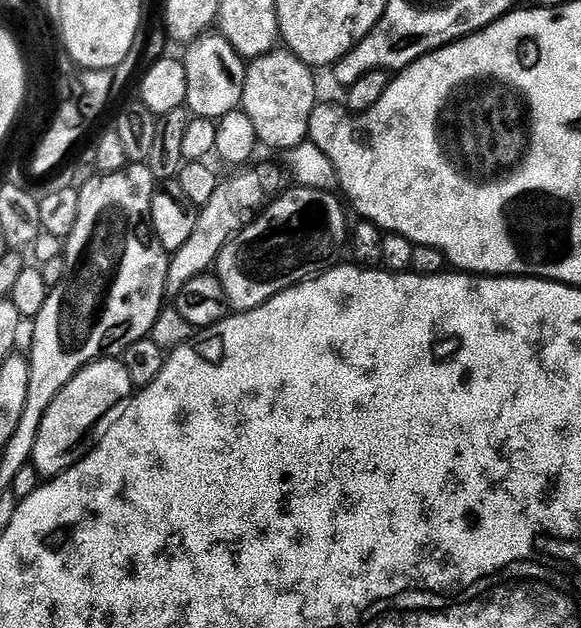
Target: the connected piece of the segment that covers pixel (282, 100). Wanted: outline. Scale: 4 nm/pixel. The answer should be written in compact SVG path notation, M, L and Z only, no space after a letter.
M287 50L267 52L247 65L242 110L254 122L263 147L291 150L308 140L310 114L314 114L318 103L316 80L312 76L313 69Z

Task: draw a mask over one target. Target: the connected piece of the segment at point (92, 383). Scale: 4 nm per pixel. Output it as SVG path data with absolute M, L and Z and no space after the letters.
M98 359L85 365L50 402L41 425L38 426L30 463L36 468L38 476L40 478L61 476L67 468L77 464L87 452L99 444L104 429L133 395L130 374L126 374L123 359Z

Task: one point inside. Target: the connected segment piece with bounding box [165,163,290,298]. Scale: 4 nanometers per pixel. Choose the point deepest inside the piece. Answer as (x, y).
(238, 201)

